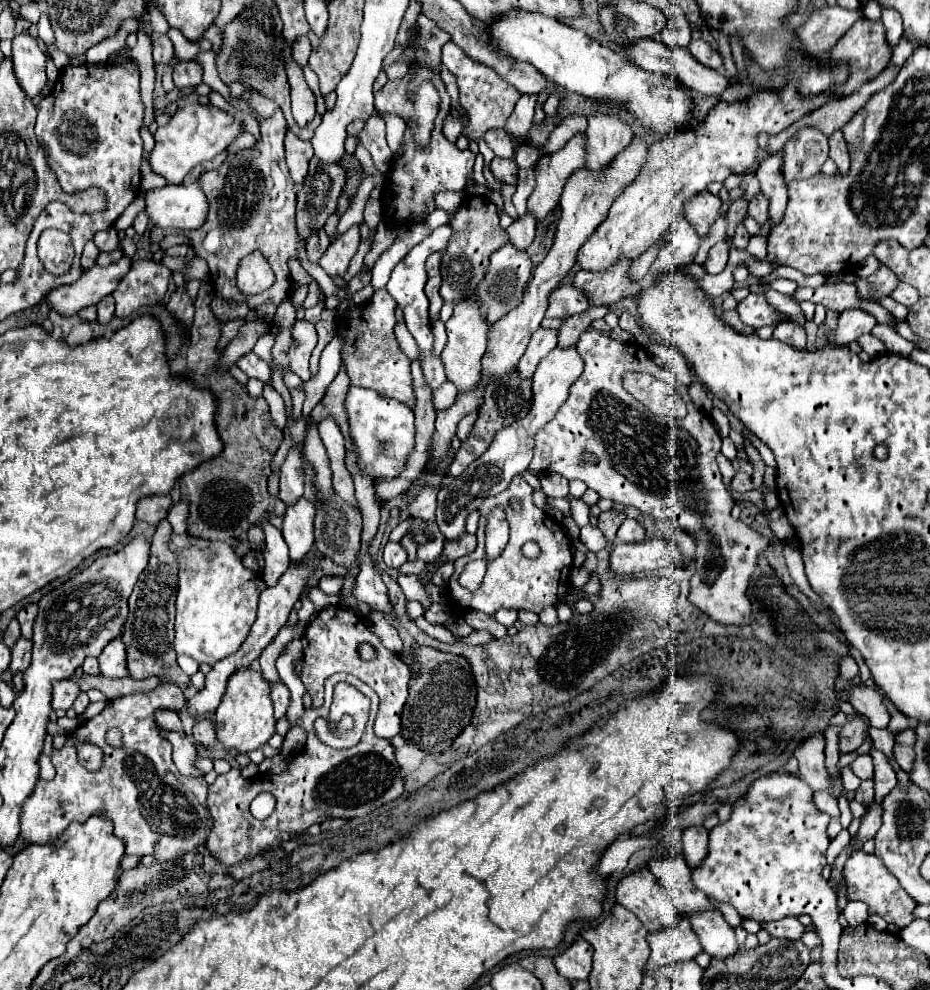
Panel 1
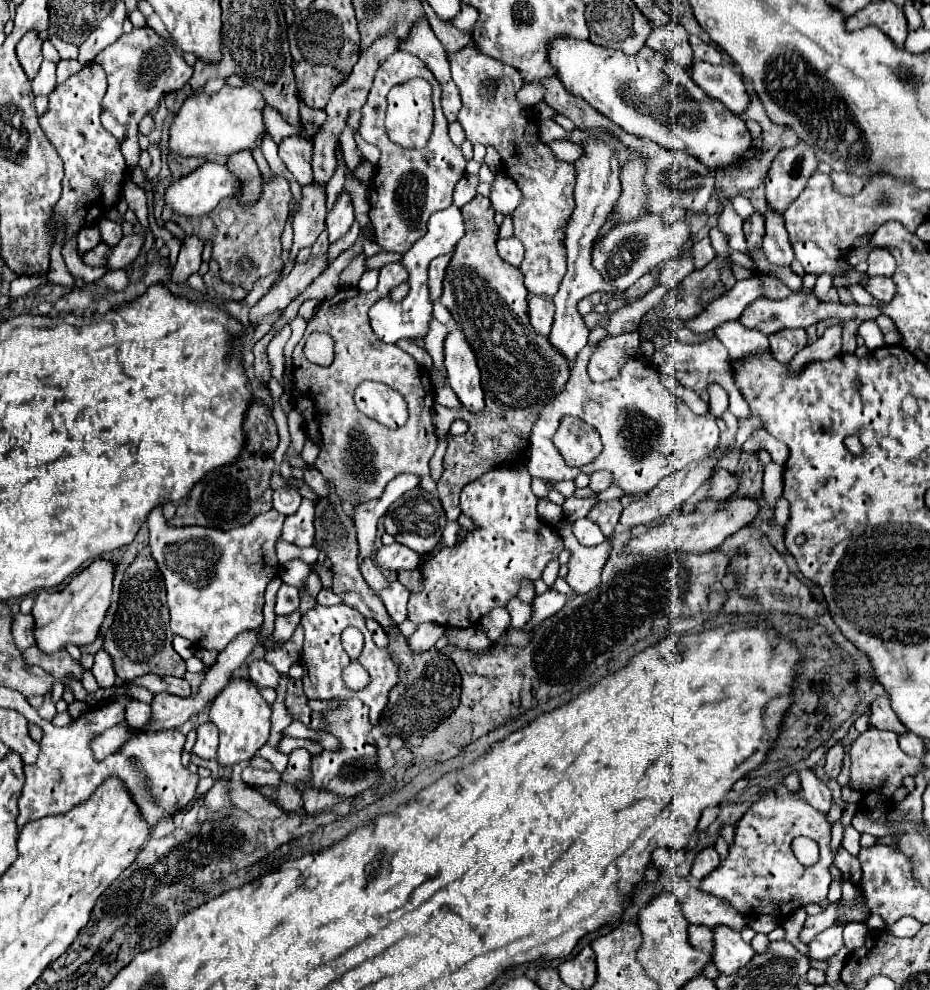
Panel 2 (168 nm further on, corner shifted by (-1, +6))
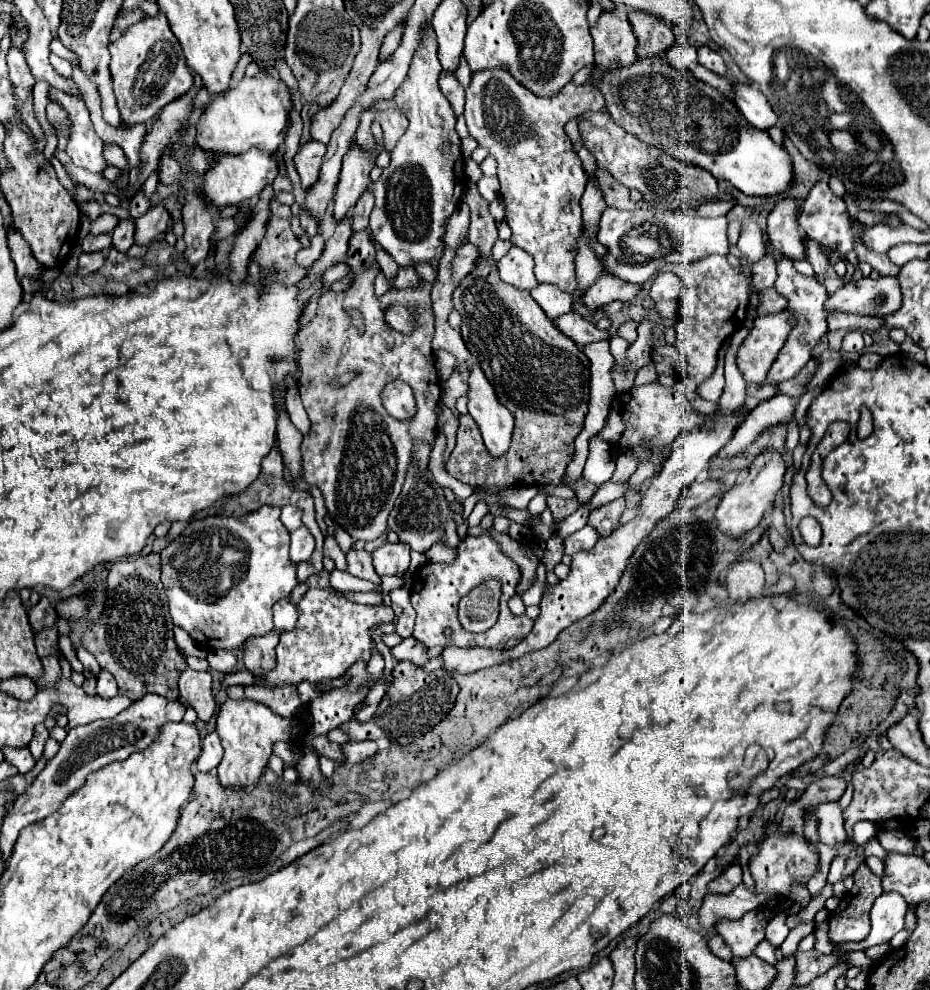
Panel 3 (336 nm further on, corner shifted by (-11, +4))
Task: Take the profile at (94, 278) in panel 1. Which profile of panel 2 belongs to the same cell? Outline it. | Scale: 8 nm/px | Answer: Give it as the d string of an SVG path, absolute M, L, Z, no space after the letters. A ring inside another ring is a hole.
M134 232L132 234L126 234L118 242L118 246L112 248L112 254L110 254L110 260L108 260L108 268L120 270L126 264L134 262L136 256L138 256L138 252L140 252L140 248L142 248L142 244L144 244L144 236L134 234Z

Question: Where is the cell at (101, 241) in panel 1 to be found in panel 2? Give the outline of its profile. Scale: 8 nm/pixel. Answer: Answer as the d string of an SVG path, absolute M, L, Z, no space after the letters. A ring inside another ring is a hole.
M104 218L102 222L98 222L100 226L100 234L102 234L102 242L108 244L108 246L116 246L122 238L122 226L114 220L108 220Z

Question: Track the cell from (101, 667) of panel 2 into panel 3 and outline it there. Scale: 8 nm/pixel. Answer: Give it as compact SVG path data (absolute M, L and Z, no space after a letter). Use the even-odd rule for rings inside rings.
M100 670L96 690L98 690L98 696L102 696L102 698L112 698L112 696L116 696L116 694L118 694L118 686L116 686L114 676L112 676L110 672Z

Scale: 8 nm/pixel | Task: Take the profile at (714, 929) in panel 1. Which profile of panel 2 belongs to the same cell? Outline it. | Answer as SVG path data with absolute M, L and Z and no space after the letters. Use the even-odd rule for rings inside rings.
M722 926L722 930L712 932L716 942L714 964L722 974L734 974L744 968L746 962L750 962L754 950L740 938L740 934L734 934L734 930L726 930L726 926Z

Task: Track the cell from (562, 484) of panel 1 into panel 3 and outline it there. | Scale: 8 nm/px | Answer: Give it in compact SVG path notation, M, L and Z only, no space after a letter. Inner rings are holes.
M548 496L548 508L552 510L556 520L562 520L562 518L570 516L572 512L578 510L578 506L580 504L574 502L574 500L564 500L564 498L558 498L558 496Z

